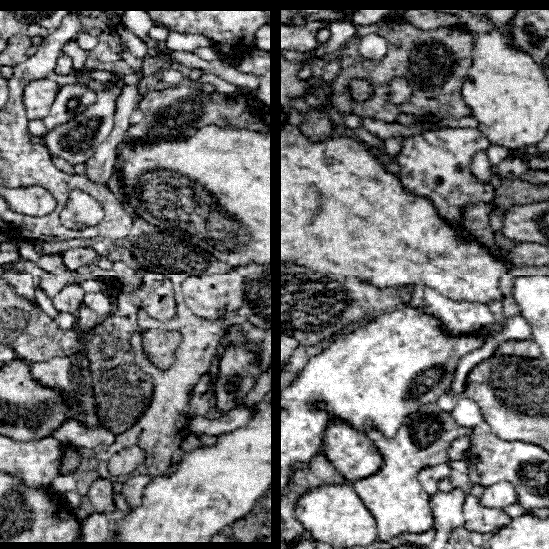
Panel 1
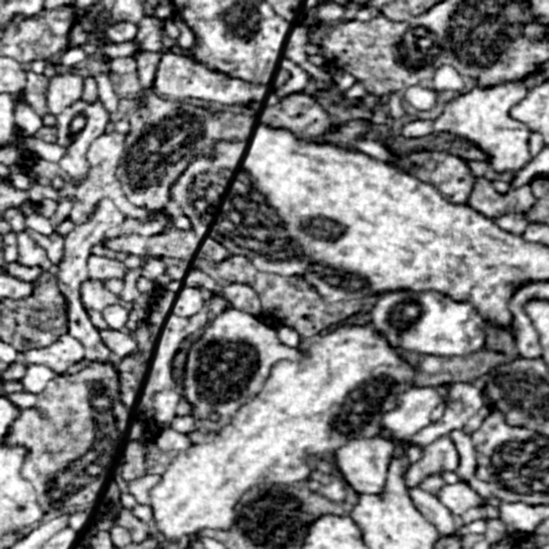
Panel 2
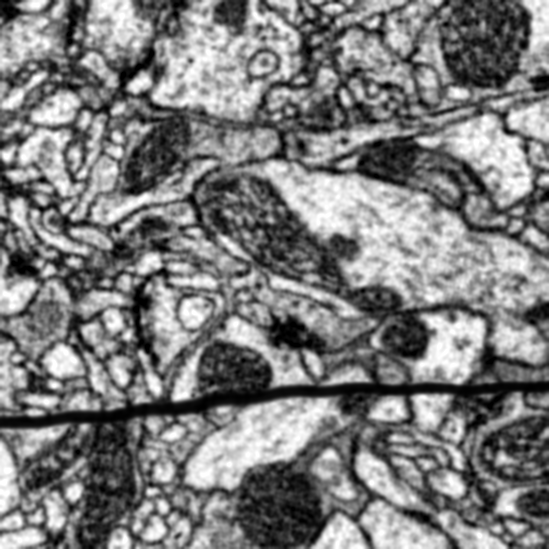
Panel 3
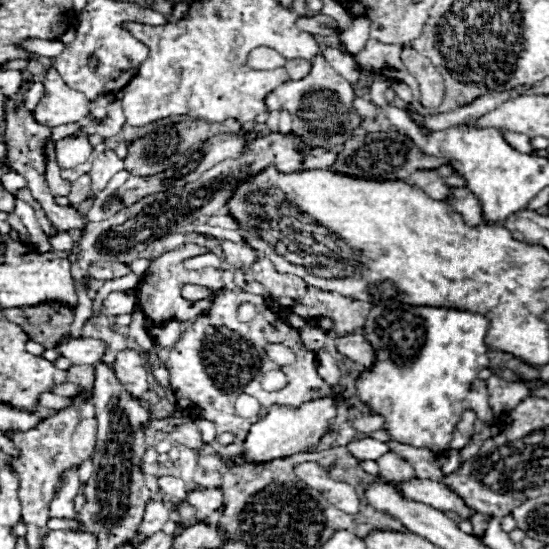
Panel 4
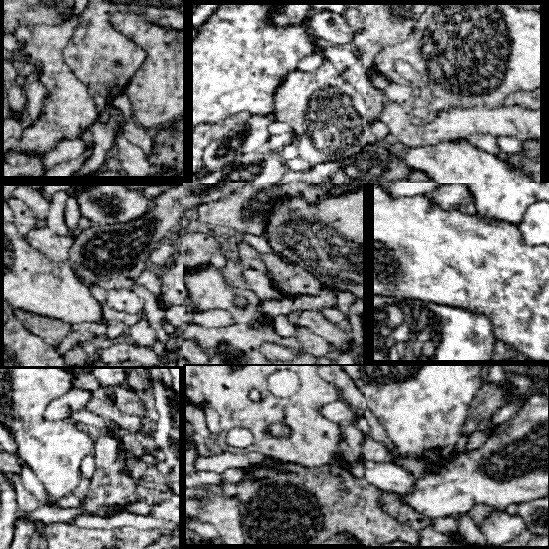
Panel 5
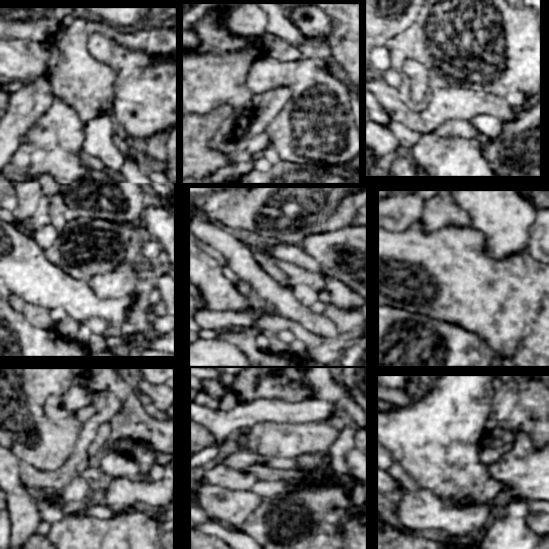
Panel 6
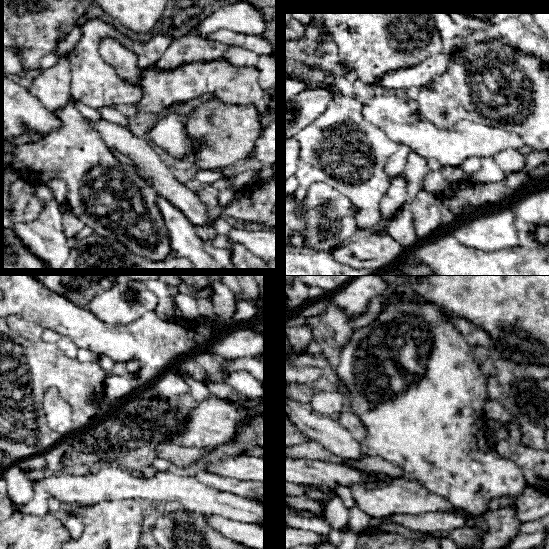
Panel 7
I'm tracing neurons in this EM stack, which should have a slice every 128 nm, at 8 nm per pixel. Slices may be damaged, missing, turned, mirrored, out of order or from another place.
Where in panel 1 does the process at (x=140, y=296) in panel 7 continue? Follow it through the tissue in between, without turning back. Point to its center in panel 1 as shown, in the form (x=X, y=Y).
(x=100, y=303)

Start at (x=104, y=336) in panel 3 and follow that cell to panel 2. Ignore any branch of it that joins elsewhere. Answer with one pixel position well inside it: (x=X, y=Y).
(x=95, y=297)

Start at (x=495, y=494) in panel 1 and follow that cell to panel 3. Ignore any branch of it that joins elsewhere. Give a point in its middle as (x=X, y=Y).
(x=455, y=487)

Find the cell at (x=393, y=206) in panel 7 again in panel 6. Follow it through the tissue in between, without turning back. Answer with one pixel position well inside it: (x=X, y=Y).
(x=380, y=139)

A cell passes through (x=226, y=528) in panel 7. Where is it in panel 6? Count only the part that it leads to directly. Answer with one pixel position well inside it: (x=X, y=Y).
(x=198, y=516)

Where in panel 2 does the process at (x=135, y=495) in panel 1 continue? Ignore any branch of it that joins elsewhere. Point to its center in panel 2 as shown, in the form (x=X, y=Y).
(x=140, y=489)

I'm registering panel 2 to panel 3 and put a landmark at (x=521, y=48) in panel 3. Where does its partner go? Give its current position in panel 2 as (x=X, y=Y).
(x=515, y=40)

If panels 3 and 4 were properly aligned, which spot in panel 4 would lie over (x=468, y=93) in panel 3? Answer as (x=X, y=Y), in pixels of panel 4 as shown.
(x=468, y=88)

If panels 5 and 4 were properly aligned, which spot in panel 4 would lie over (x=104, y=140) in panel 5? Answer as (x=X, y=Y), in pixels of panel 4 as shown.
(x=100, y=147)

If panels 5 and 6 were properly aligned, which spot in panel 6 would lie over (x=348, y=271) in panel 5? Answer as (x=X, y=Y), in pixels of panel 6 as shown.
(x=358, y=278)

